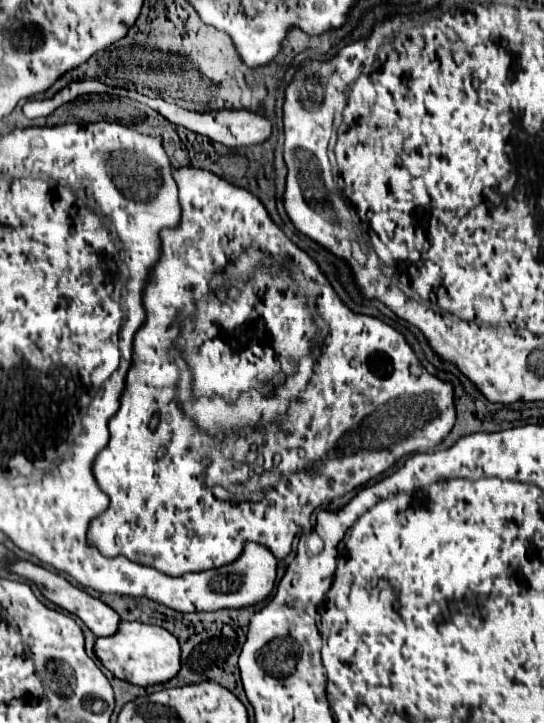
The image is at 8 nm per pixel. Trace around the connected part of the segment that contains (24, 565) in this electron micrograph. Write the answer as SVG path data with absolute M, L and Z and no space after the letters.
M8 559L2 563L2 567L8 571L8 573L14 573L14 575L20 575L20 577L26 577L30 581L34 581L38 585L38 589L42 591L42 595L52 601L54 605L58 605L60 609L76 615L96 637L102 637L102 635L112 635L112 631L116 631L116 623L120 621L118 613L114 609L110 609L106 603L102 603L100 599L94 599L90 597L88 593L84 593L82 589L74 587L68 579L64 579L62 575L58 573L52 573L40 565L34 565L30 561L24 561L24 559Z

